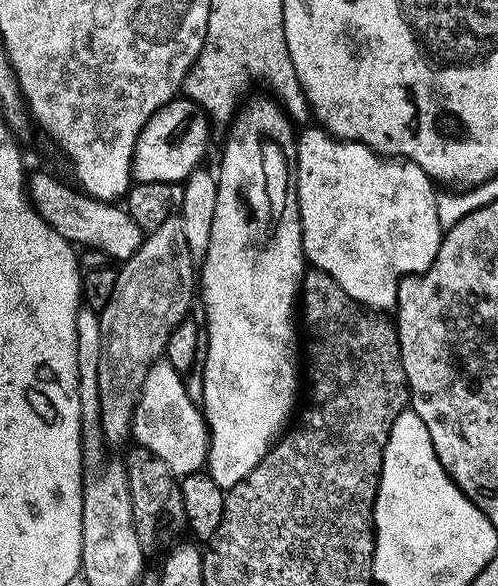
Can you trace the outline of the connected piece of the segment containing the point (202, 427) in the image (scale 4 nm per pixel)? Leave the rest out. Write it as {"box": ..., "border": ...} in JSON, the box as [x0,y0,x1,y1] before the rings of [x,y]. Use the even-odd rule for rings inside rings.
{"box":[131,360,209,479],"border":[[[167,360],[154,363],[147,371],[137,395],[137,408],[133,411],[131,437],[140,448],[151,451],[180,479],[198,472],[209,455],[209,426],[198,402],[189,398],[185,390],[186,378]]]}

